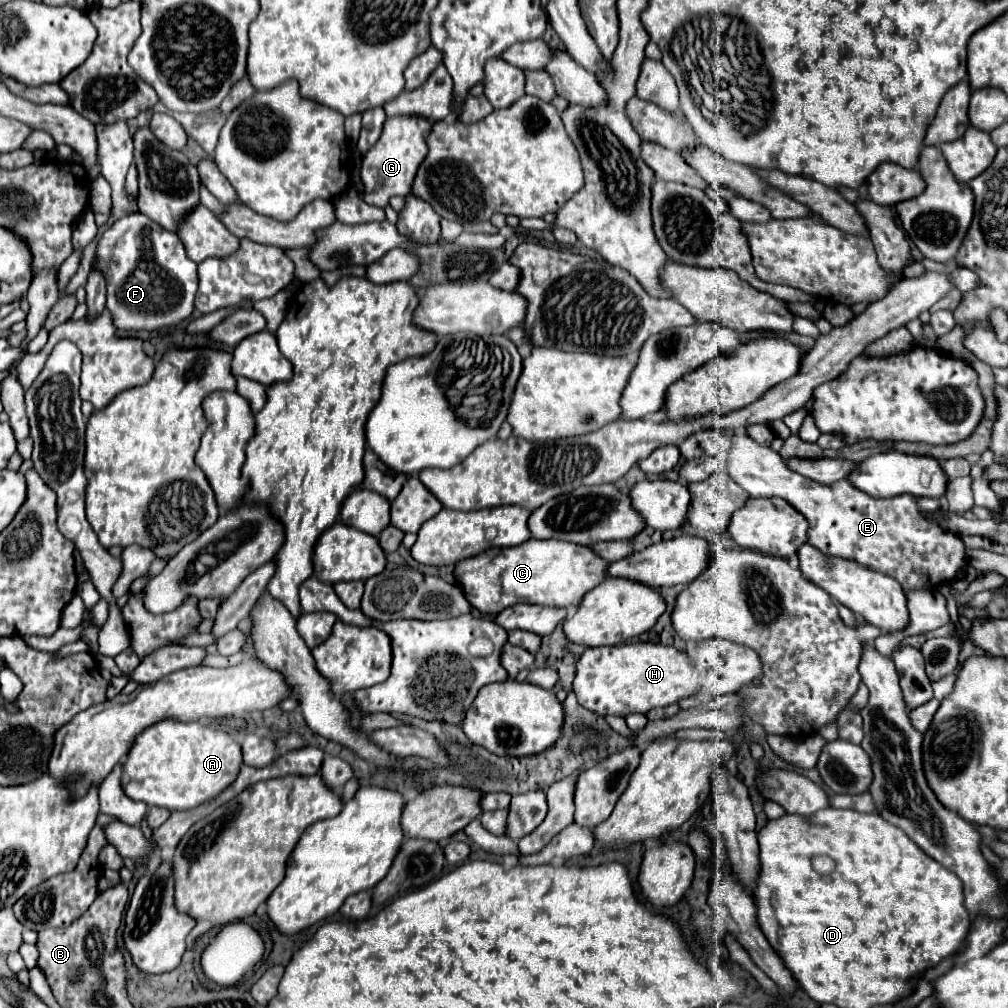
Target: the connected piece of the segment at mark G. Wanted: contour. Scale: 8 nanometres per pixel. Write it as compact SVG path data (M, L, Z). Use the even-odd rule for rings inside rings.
M392 117L386 119L384 129L376 145L362 157L362 199L368 205L384 209L394 195L406 197L412 187L412 179L416 175L416 169L420 161L426 157L426 135L430 131L432 123L422 117Z

